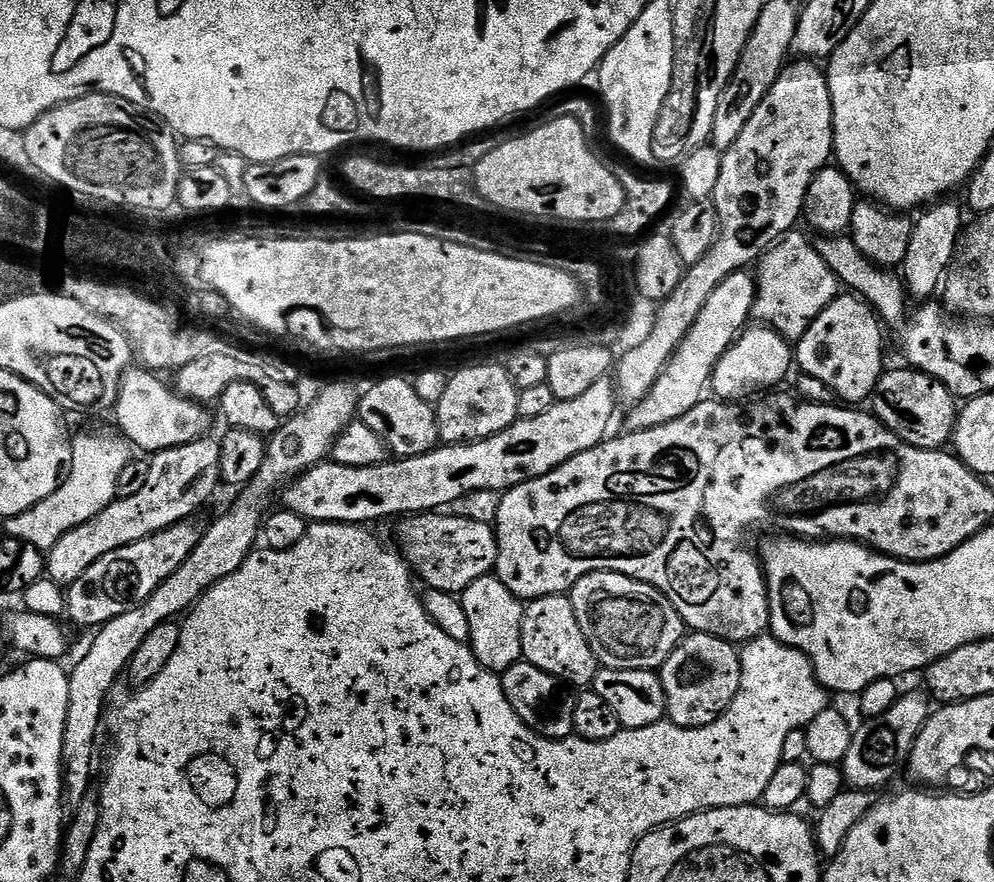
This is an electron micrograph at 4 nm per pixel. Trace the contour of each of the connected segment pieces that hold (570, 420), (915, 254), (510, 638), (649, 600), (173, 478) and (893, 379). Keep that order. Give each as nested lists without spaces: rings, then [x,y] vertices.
[[[605,378],[594,382],[594,386],[590,386],[590,390],[586,390],[586,394],[581,394],[579,398],[558,400],[554,406],[550,406],[550,410],[546,410],[546,414],[538,414],[538,418],[517,419],[506,430],[485,440],[437,446],[430,452],[405,455],[405,460],[394,458],[365,468],[337,462],[318,464],[287,485],[283,493],[283,507],[309,522],[368,526],[371,525],[371,520],[384,520],[387,516],[404,518],[409,514],[432,514],[437,510],[447,509],[455,500],[474,490],[503,493],[522,482],[550,474],[578,454],[604,443],[609,435],[608,427],[616,416],[616,404],[618,405],[616,385],[611,379]]]
[[[944,198],[939,202],[925,207],[919,213],[920,217],[915,217],[910,234],[910,250],[906,250],[906,258],[902,265],[902,279],[907,287],[909,297],[917,301],[928,302],[933,299],[932,296],[941,291],[942,278],[947,277],[948,270],[952,266],[952,259],[956,257],[956,246],[960,243],[962,235],[962,223],[960,224],[960,208],[952,201],[952,198]]]
[[[494,574],[478,578],[478,582],[470,582],[464,592],[459,593],[462,610],[466,610],[466,619],[470,622],[470,638],[468,644],[478,662],[492,672],[502,674],[510,666],[514,666],[523,657],[522,622],[525,605]]]
[[[595,572],[582,578],[572,587],[570,599],[578,618],[578,626],[582,626],[582,634],[586,634],[586,642],[596,655],[597,665],[612,668],[615,672],[659,670],[686,635],[684,619],[678,614],[678,610],[674,610],[666,594],[646,582],[617,572]]]
[[[201,438],[183,444],[177,448],[167,448],[165,452],[157,452],[151,457],[148,484],[133,496],[121,495],[103,512],[90,519],[84,525],[70,530],[56,545],[46,552],[46,576],[61,586],[72,585],[76,579],[86,574],[94,562],[98,562],[106,554],[114,550],[122,550],[122,546],[130,546],[134,542],[142,542],[142,538],[150,538],[162,530],[175,524],[183,524],[193,519],[192,515],[211,498],[216,487],[221,487],[220,477],[220,440]]]
[[[889,367],[881,376],[876,394],[870,401],[871,411],[902,442],[922,450],[944,450],[953,443],[958,423],[957,397],[947,386],[917,368]]]

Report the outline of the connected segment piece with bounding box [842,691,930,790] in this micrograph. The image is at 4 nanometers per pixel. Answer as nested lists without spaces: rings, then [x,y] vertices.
[[[916,691],[901,696],[894,702],[894,706],[890,706],[890,710],[886,710],[886,714],[865,719],[864,725],[861,728],[857,727],[852,733],[852,745],[850,750],[846,750],[846,758],[842,762],[843,779],[856,790],[877,790],[876,788],[882,787],[883,784],[890,783],[907,765],[914,742],[922,726],[928,721],[930,715],[928,704],[930,705],[929,697],[923,691]]]

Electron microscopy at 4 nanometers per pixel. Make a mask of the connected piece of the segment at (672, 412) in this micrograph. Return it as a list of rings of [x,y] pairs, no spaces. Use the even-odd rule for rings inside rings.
[[[747,271],[735,272],[733,276],[723,280],[714,294],[710,294],[706,306],[702,306],[702,314],[698,314],[694,326],[690,326],[690,334],[686,334],[686,338],[672,355],[658,382],[654,382],[650,394],[646,394],[644,401],[631,409],[633,429],[653,428],[674,422],[682,418],[682,414],[694,410],[694,406],[705,399],[712,383],[712,371],[718,366],[726,350],[745,331],[749,323],[747,320],[752,316],[754,280],[748,275]]]

